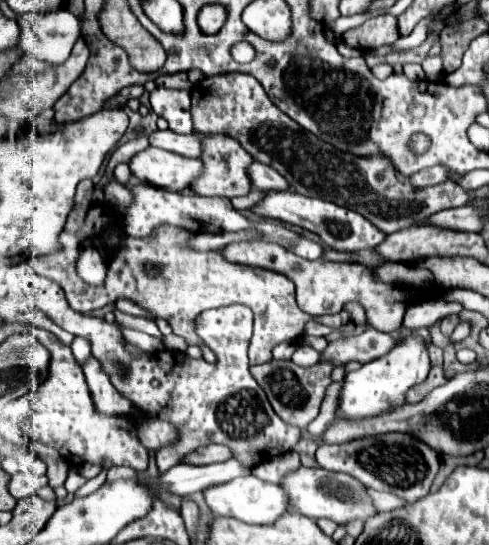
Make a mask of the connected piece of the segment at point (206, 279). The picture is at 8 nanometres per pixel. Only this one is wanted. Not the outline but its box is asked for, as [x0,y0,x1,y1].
[46,204,344,364]

